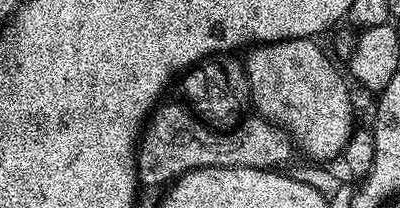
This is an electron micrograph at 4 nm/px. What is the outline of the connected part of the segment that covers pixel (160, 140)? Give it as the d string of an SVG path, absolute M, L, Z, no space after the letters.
M166 103L157 105L136 145L138 183L143 189L173 182L193 168L282 168L296 152L289 132L260 115L247 115L233 130L215 130L202 123L185 103Z

